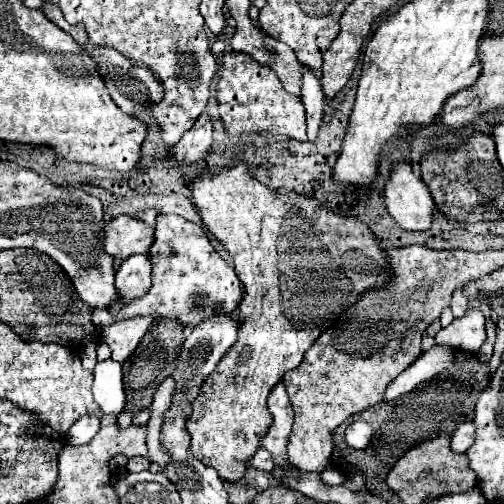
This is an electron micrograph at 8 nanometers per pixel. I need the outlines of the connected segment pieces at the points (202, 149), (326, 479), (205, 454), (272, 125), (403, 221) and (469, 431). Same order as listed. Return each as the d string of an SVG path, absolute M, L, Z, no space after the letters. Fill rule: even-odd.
M202 113L198 123L184 133L180 143L176 143L170 153L176 163L180 161L198 161L204 159L212 149L212 119L208 113Z
M328 467L328 469L324 469L324 471L320 473L320 481L322 481L324 485L342 485L342 483L344 483L344 475L338 473L336 469Z
M244 163L226 169L218 177L196 177L190 183L190 191L202 223L234 259L236 275L244 283L244 299L238 305L238 319L244 319L244 323L240 323L236 343L202 385L186 429L192 435L192 451L200 461L214 467L222 479L240 481L246 471L246 459L258 451L260 437L272 425L272 415L266 407L272 387L282 381L286 371L302 363L306 349L332 325L342 291L362 297L366 291L382 289L390 283L392 269L386 263L384 247L364 221L334 215L330 209L320 207L316 199L286 189L274 191L256 181Z
M230 51L222 59L222 71L220 71L211 88L215 87L215 97L218 103L218 117L230 137L238 137L242 133L250 135L262 135L262 133L272 133L272 135L286 135L296 141L308 141L306 137L306 117L304 117L304 105L300 99L290 95L276 73L254 61L250 55ZM268 81L278 81L268 83Z
M396 163L384 189L388 213L404 231L428 231L434 217L434 201L426 183L408 163Z
M472 421L460 423L460 425L454 429L452 437L450 437L452 451L456 451L456 453L466 453L468 447L474 443L474 431L476 431L476 427L474 427Z

